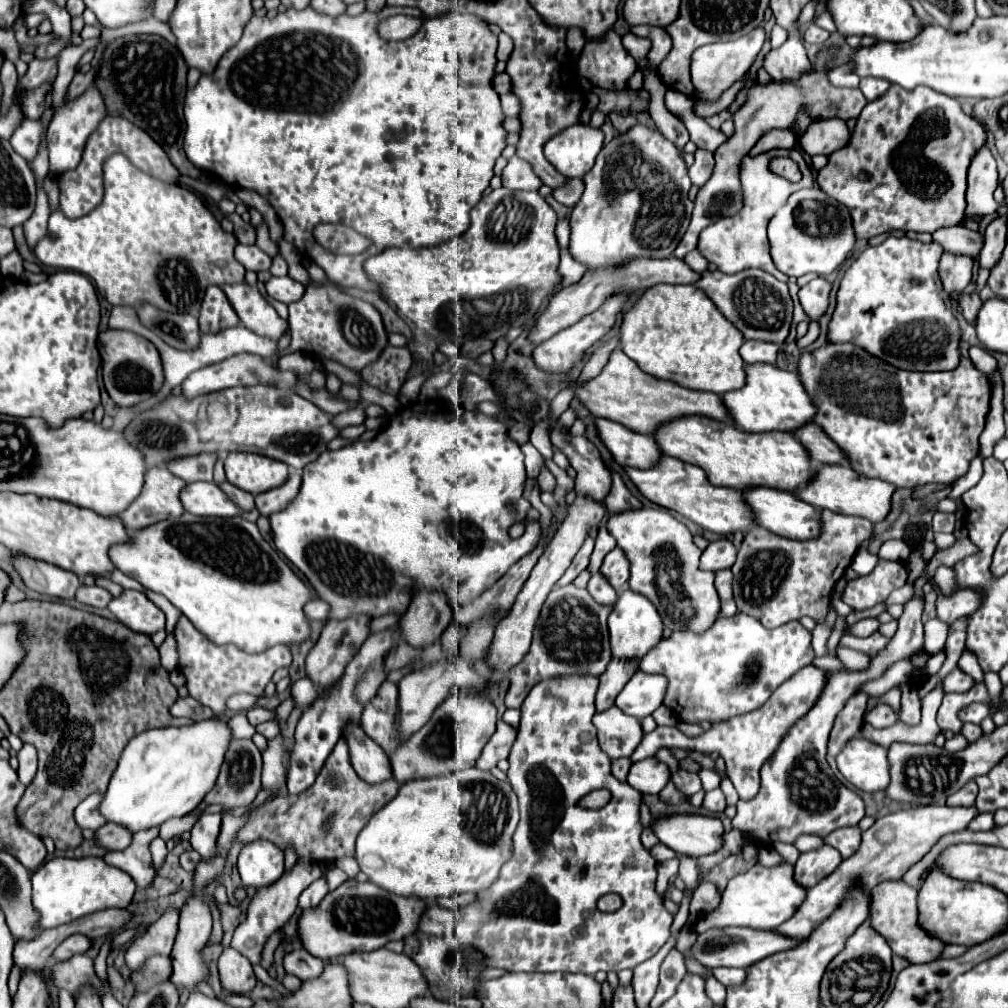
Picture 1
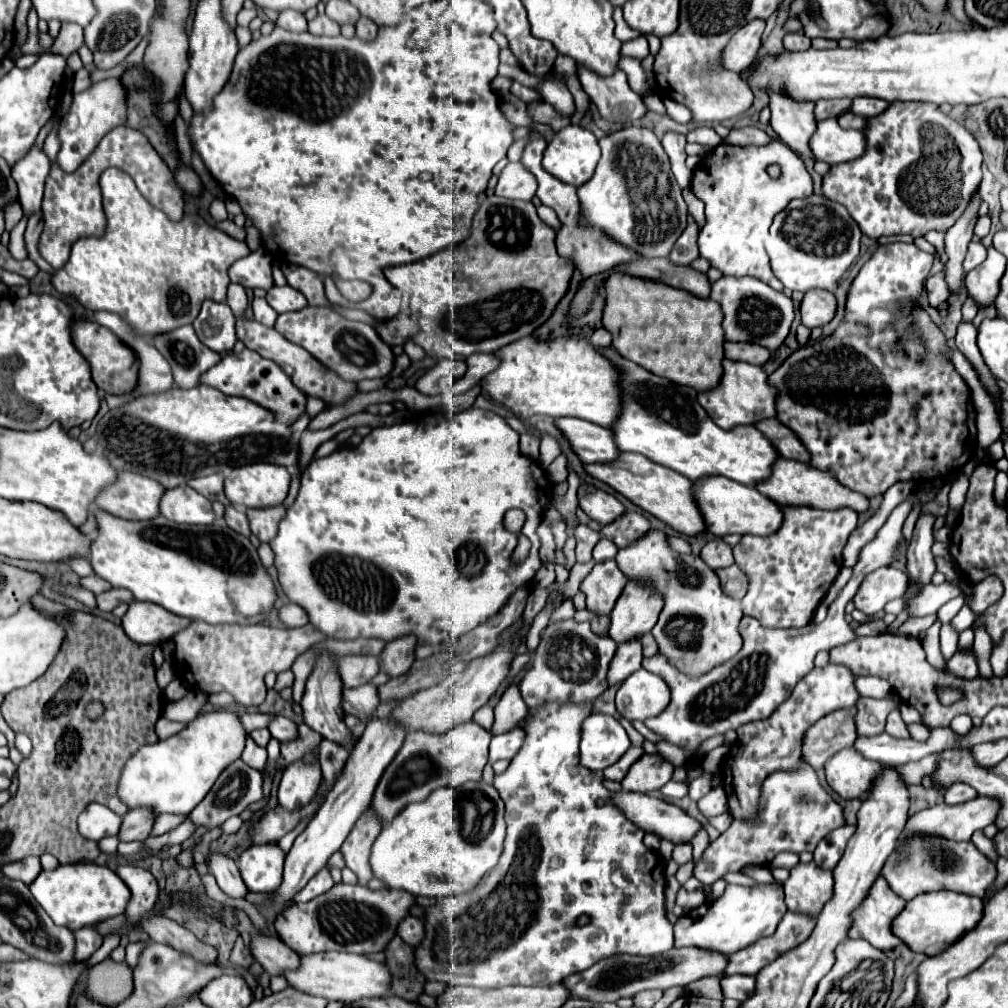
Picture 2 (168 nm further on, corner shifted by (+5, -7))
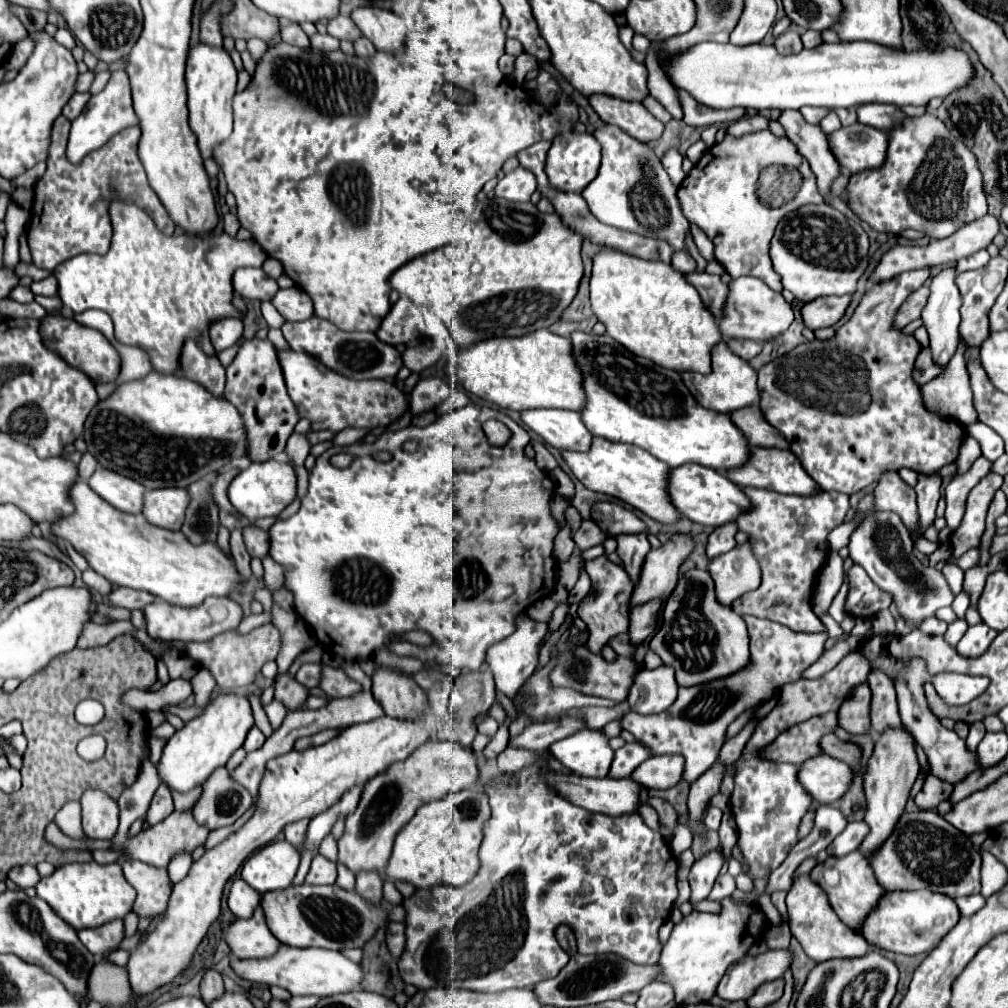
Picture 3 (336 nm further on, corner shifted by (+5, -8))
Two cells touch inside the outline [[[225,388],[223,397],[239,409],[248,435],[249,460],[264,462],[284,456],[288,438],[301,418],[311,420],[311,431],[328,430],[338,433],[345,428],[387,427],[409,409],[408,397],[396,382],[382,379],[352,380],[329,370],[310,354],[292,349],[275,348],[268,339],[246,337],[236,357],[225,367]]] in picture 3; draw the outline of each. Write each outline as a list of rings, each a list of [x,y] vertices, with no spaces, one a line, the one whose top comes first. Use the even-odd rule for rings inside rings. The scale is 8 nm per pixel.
[[[246,337],[236,357],[225,367],[223,397],[239,409],[248,435],[249,460],[264,462],[284,456],[288,438],[301,419],[298,409],[288,395],[277,348],[268,339]]]
[[[277,350],[288,395],[301,418],[311,420],[311,431],[338,433],[345,428],[387,427],[409,409],[408,397],[396,382],[382,379],[352,380],[329,370],[310,354]]]

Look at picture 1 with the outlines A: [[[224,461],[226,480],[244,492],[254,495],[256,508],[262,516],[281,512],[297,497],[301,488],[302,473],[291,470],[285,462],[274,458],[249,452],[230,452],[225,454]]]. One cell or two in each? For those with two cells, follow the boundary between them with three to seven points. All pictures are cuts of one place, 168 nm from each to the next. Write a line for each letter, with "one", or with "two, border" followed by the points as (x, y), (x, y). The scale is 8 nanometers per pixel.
A: two, border (291, 470), (284, 482), (254, 495)

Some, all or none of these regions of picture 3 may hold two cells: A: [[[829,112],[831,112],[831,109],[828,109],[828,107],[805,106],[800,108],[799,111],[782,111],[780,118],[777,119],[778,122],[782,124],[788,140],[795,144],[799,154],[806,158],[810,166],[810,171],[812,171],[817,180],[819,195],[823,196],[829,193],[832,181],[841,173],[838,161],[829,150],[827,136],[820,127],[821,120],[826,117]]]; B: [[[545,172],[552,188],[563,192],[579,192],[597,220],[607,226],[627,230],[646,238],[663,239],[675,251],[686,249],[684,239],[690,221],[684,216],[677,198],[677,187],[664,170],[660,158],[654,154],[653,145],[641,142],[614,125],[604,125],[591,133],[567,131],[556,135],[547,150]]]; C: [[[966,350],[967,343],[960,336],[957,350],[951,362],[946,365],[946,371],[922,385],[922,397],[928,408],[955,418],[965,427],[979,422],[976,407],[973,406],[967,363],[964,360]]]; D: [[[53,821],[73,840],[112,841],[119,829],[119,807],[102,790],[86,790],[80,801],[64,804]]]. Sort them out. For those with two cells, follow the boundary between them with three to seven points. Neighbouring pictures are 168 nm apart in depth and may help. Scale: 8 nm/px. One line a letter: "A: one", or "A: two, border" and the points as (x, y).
A: two, border (799, 110), (806, 121), (819, 125)
B: two, border (593, 134), (600, 146), (600, 163), (597, 173), (581, 190), (581, 193)
C: one
D: two, border (79, 801), (81, 828), (87, 837)

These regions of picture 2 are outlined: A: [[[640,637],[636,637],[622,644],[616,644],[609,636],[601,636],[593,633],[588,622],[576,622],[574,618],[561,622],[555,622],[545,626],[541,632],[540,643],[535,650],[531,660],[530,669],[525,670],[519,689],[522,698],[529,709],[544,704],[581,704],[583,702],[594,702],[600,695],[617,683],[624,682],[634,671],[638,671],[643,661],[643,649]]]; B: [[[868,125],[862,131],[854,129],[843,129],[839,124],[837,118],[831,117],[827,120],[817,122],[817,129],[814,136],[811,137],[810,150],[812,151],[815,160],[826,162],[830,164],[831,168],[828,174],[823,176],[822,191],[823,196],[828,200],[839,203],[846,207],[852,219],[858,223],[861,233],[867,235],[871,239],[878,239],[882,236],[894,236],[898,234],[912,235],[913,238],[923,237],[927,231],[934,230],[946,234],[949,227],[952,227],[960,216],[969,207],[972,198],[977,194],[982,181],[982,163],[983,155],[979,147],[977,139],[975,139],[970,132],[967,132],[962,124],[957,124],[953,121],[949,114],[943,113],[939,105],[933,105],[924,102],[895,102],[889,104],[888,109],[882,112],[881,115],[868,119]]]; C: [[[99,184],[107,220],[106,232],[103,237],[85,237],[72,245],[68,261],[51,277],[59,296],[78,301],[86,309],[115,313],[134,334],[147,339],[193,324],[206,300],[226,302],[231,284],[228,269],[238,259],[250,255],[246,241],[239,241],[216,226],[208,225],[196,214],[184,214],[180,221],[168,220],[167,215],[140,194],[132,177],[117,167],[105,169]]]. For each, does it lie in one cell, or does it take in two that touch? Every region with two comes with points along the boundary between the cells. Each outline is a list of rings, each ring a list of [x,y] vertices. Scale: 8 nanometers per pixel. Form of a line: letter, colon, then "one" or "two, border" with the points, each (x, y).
A: two, border (617, 644), (606, 673), (609, 686)
B: two, border (863, 130), (866, 142), (863, 153), (852, 160), (831, 166)
C: one

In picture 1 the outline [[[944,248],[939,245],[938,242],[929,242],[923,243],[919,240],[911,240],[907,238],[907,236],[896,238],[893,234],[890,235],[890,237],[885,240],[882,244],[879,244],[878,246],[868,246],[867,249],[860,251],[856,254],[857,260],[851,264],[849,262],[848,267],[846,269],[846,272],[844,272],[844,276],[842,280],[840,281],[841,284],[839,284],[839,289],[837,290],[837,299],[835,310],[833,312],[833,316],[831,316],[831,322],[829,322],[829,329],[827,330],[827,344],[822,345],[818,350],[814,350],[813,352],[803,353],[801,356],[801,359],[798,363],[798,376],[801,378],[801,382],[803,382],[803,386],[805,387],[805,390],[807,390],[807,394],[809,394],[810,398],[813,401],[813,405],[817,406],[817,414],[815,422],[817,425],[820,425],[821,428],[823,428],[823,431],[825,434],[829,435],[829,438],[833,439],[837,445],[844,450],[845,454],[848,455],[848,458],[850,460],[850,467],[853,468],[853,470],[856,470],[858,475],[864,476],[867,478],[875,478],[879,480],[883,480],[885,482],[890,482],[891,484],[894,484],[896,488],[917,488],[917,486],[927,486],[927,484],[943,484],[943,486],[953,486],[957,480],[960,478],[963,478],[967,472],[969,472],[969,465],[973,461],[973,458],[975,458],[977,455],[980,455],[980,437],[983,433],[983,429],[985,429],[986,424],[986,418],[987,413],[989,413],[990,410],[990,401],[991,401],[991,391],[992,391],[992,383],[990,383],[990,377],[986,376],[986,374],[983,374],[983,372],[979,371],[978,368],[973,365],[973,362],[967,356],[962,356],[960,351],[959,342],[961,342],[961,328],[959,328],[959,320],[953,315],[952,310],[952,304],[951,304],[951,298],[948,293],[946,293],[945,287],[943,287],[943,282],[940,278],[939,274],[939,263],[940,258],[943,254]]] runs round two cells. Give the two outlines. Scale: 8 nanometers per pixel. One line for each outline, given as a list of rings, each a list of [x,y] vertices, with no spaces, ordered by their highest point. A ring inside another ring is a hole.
[[[893,234],[878,246],[868,246],[867,249],[856,254],[857,260],[851,264],[849,262],[846,272],[840,281],[839,289],[837,290],[837,299],[831,322],[829,322],[829,329],[827,330],[828,343],[850,343],[850,345],[862,348],[865,353],[871,354],[874,358],[879,358],[882,362],[890,364],[899,370],[906,370],[909,373],[936,373],[950,370],[956,370],[960,366],[962,358],[959,342],[961,342],[961,328],[959,328],[959,320],[953,315],[951,298],[946,293],[945,287],[939,274],[940,258],[943,254],[944,248],[938,242],[923,243],[919,240],[911,240],[907,236],[896,238]]]
[[[827,343],[818,350],[803,353],[798,363],[798,376],[803,382],[807,394],[817,406],[815,422],[823,428],[825,434],[833,439],[837,445],[844,450],[850,460],[850,467],[856,470],[858,475],[867,478],[875,478],[890,482],[896,488],[917,488],[917,486],[927,486],[927,484],[943,484],[943,486],[953,486],[957,480],[963,478],[969,472],[969,465],[977,455],[980,455],[980,437],[985,429],[987,413],[990,410],[992,383],[990,377],[979,371],[967,356],[962,356],[960,366],[956,370],[936,372],[936,373],[909,373],[906,370],[899,370],[890,364],[882,362],[879,358],[874,358],[865,350],[850,345],[850,343]]]

